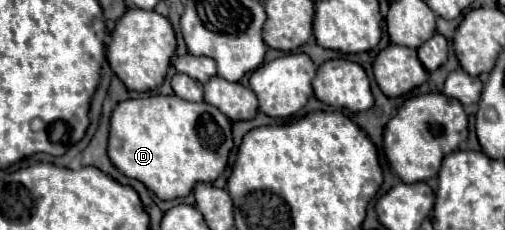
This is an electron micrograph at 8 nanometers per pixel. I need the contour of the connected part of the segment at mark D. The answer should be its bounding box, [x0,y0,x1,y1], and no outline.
[109,95,233,201]

